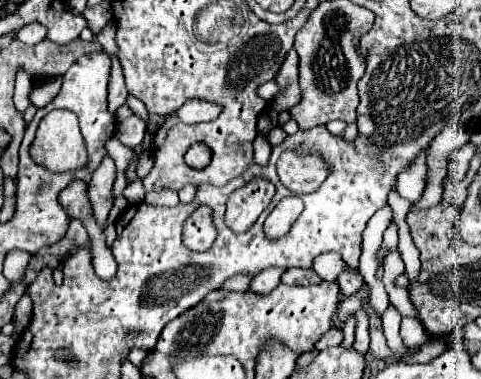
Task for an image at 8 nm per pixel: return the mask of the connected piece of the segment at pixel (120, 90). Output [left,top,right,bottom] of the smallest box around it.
[108,57,126,113]

